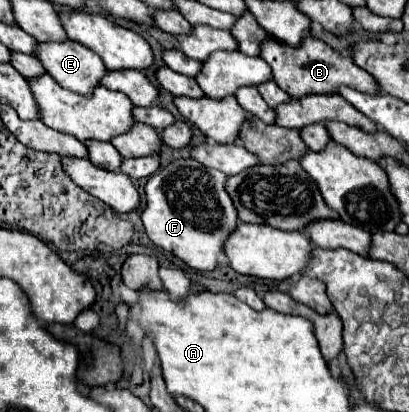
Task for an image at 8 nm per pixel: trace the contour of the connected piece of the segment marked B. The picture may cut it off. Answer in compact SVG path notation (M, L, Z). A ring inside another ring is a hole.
M308 36L298 48L286 46L270 38L270 42L262 46L260 56L270 64L274 82L296 100L308 94L336 94L338 86L354 86L354 90L362 90L364 94L378 94L378 84L366 70L354 64L350 56L342 56L340 52L332 50L328 44L318 42L312 36Z

